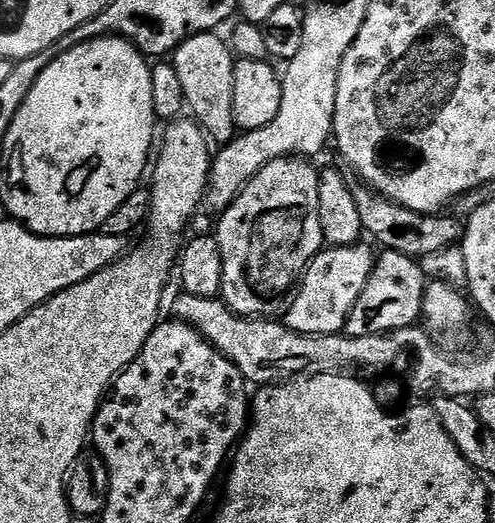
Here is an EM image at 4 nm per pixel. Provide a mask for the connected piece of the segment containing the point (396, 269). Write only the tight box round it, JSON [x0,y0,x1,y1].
[344,250,427,337]

